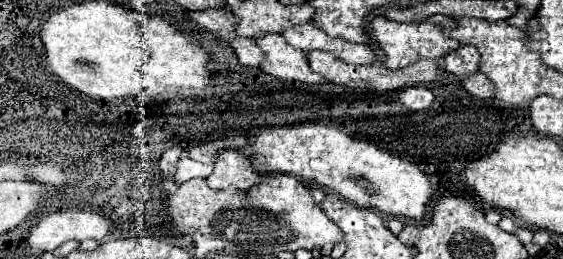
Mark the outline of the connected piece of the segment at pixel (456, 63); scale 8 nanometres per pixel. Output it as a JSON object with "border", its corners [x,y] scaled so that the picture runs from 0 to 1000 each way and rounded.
{"border":[[[819,178],[798,201],[798,216],[787,224],[787,239],[790,239],[790,270],[815,301],[829,301],[851,278],[851,208],[840,178]]]}

